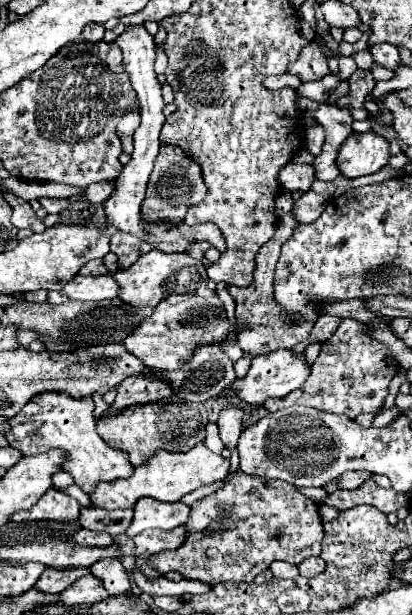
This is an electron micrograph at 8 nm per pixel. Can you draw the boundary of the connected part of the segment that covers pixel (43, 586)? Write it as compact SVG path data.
M46 568L42 576L38 578L38 582L34 584L34 590L42 590L46 594L60 594L62 590L66 590L66 586L70 586L70 582L78 580L86 572L88 570L50 570Z

